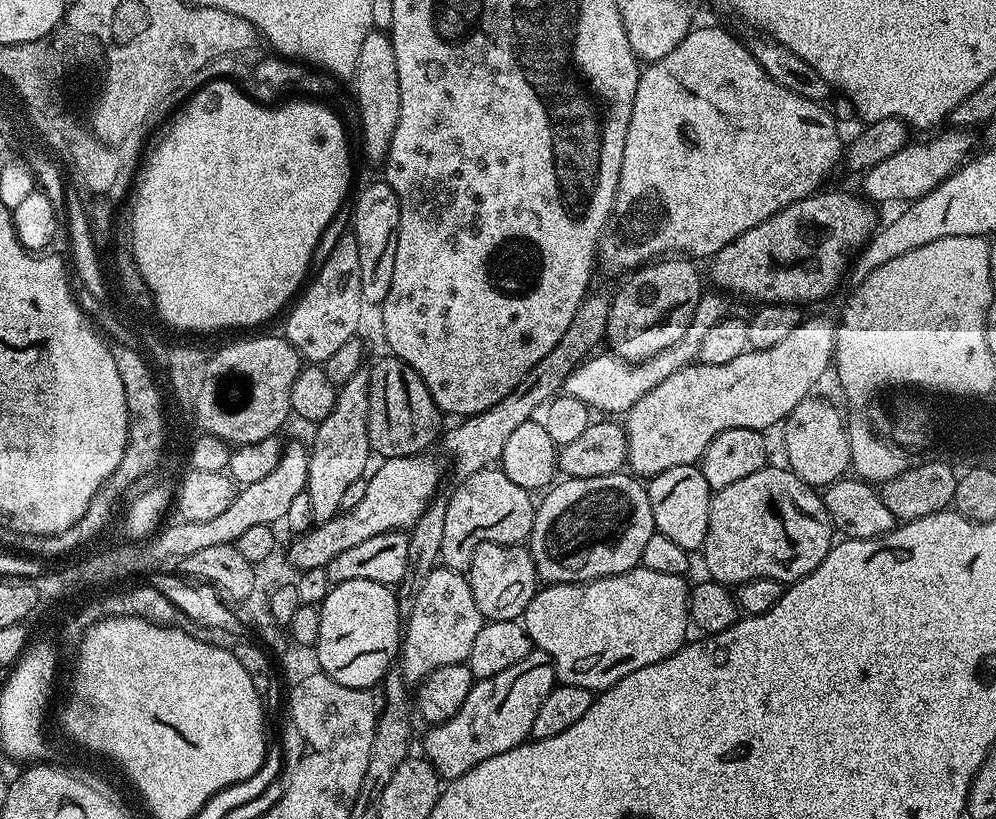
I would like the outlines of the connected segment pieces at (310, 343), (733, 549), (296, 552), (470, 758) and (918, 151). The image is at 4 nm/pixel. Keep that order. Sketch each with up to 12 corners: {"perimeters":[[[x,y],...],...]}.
{"perimeters":[[[353,232],[291,305],[284,339],[323,362],[360,324]],[[765,466],[713,491],[718,584],[787,586],[828,557],[823,495]],[[424,454],[387,457],[358,506],[297,535],[289,562],[327,568],[342,550],[411,530],[439,493]],[[539,650],[427,729],[441,781],[525,743],[557,683]],[[971,131],[910,142],[862,176],[869,201],[911,202],[974,152]]]}

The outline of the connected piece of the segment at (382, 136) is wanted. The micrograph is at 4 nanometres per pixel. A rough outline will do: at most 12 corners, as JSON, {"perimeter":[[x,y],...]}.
{"perimeter":[[387,31],[366,34],[354,103],[364,156],[388,157],[400,109]]}

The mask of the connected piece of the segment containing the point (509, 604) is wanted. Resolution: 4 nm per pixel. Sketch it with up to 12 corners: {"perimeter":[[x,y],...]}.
{"perimeter":[[482,542],[466,573],[489,620],[520,620],[538,591],[524,544]]}

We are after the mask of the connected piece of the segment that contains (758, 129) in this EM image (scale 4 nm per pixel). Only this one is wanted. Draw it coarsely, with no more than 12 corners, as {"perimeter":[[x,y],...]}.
{"perimeter":[[693,27],[641,71],[598,264],[711,258],[821,191],[823,103]]}

